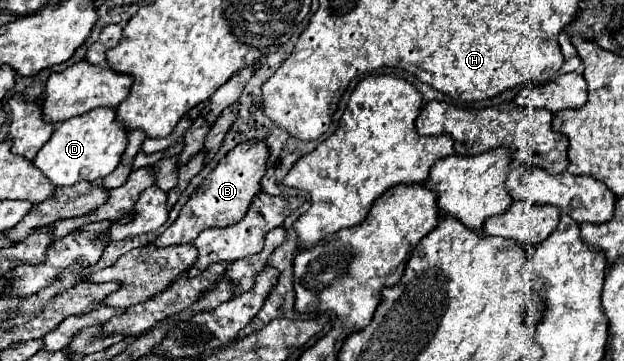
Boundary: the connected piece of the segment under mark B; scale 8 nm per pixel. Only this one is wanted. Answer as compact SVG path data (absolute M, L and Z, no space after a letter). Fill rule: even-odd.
M246 141L236 145L208 177L202 181L202 187L188 199L188 203L182 207L178 219L154 241L156 247L168 247L178 243L192 243L204 229L210 227L228 227L238 223L252 199L260 193L260 181L266 173L266 161L268 161L268 145L264 141Z

